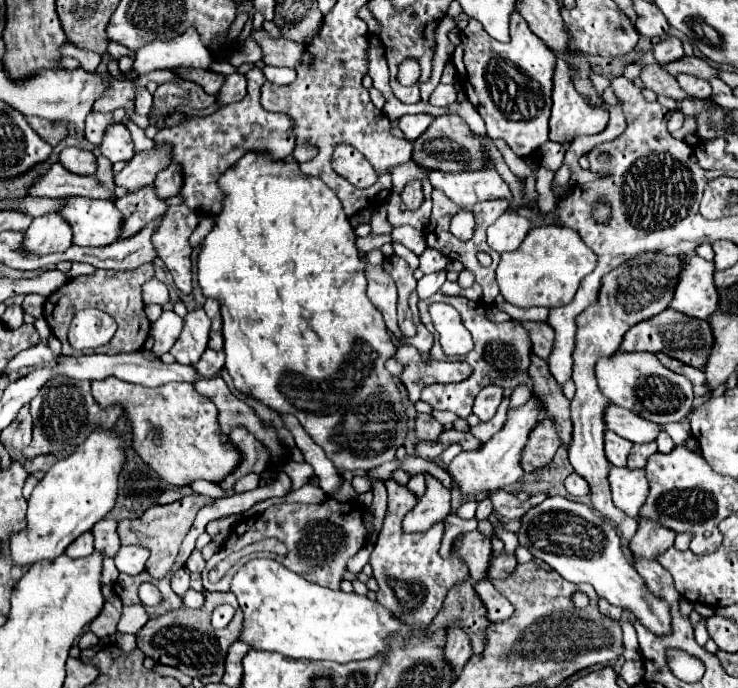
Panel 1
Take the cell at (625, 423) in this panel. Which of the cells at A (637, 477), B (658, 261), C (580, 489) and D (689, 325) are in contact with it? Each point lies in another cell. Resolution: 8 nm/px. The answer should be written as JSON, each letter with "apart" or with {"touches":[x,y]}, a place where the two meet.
{"A":"apart","B":{"touches":[604,417]},"C":"apart","D":"apart"}

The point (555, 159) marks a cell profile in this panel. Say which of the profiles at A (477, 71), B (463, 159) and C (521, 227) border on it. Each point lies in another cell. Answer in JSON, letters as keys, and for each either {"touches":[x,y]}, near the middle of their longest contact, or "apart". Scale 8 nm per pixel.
{"A":{"touches":[539,147]},"B":"apart","C":"apart"}

